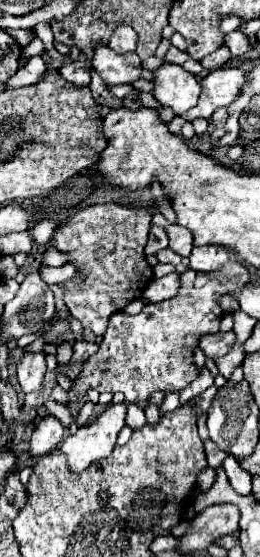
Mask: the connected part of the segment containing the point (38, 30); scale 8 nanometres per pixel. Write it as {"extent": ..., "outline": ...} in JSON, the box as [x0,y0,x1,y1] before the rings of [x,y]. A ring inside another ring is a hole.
{"extent":[33,23,67,61],"outline":[[[39,23],[33,28],[33,32],[36,37],[40,38],[44,43],[45,49],[48,51],[49,56],[52,59],[65,61],[67,56],[58,53],[53,46],[54,36],[51,27],[47,23]]]}

